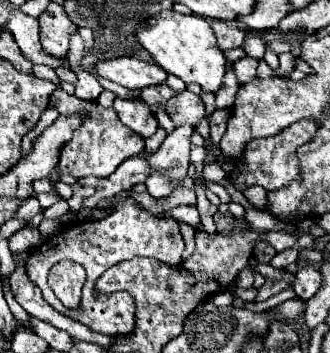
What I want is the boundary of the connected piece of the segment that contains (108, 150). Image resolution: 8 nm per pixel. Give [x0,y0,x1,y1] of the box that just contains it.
[51,89,145,177]

